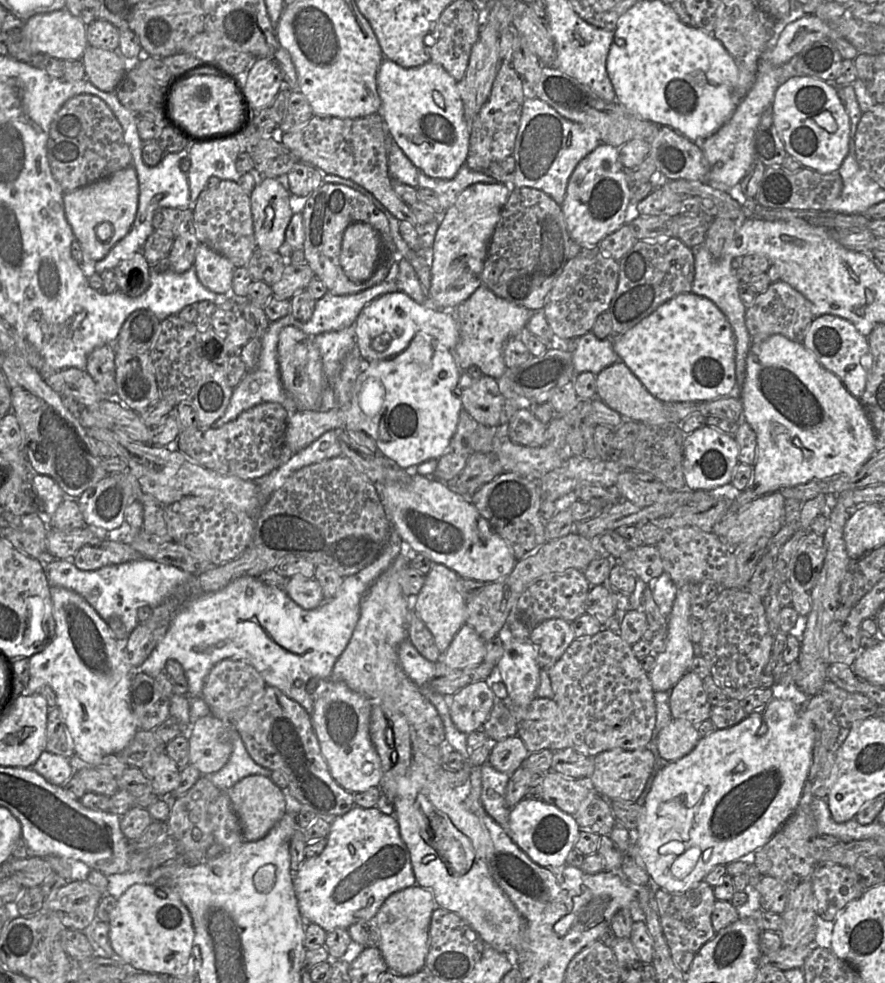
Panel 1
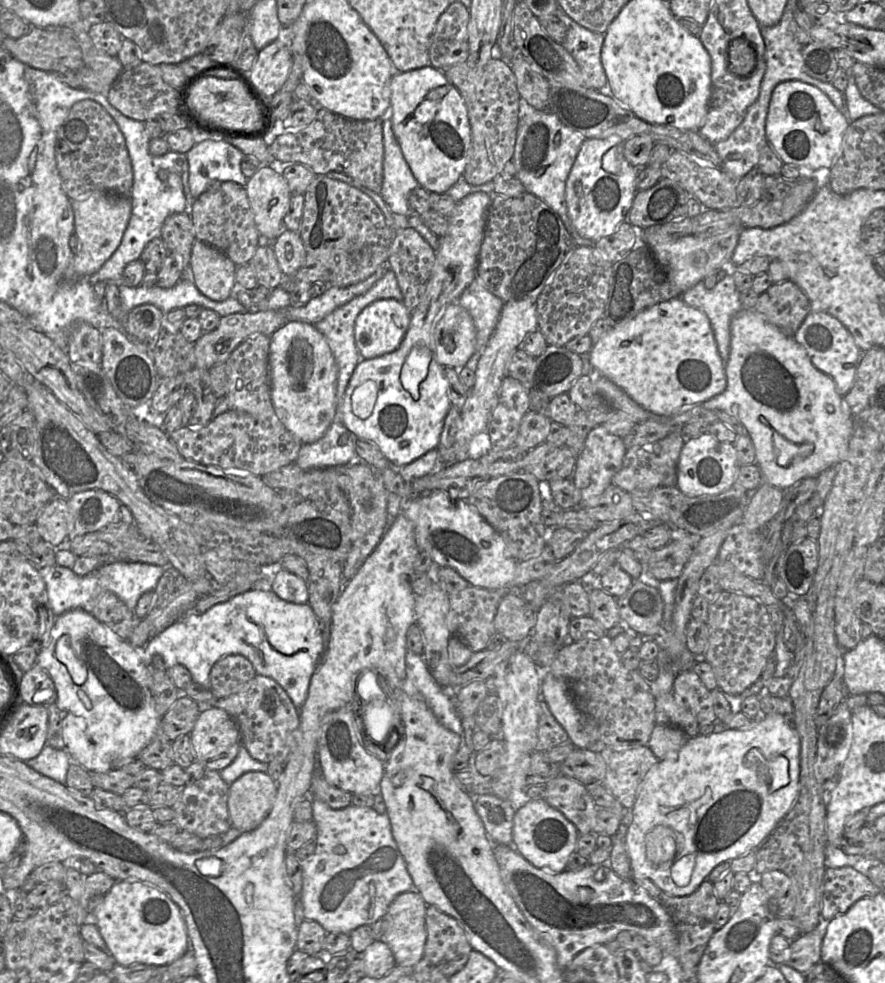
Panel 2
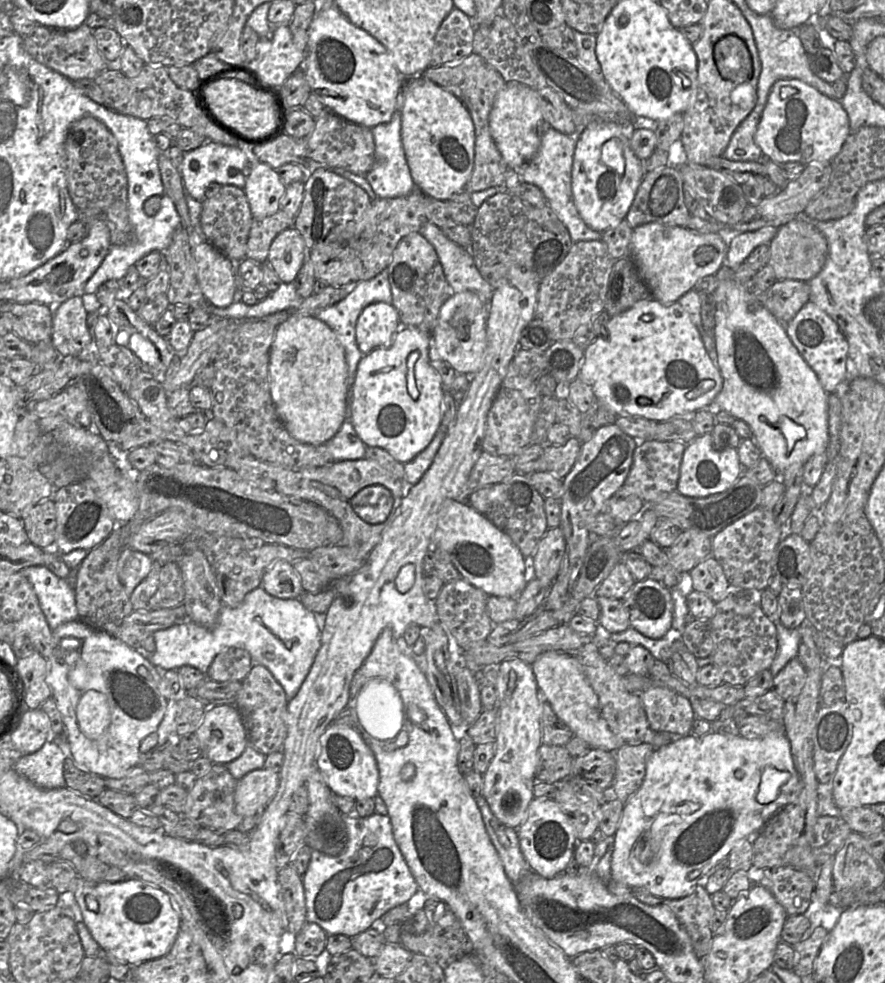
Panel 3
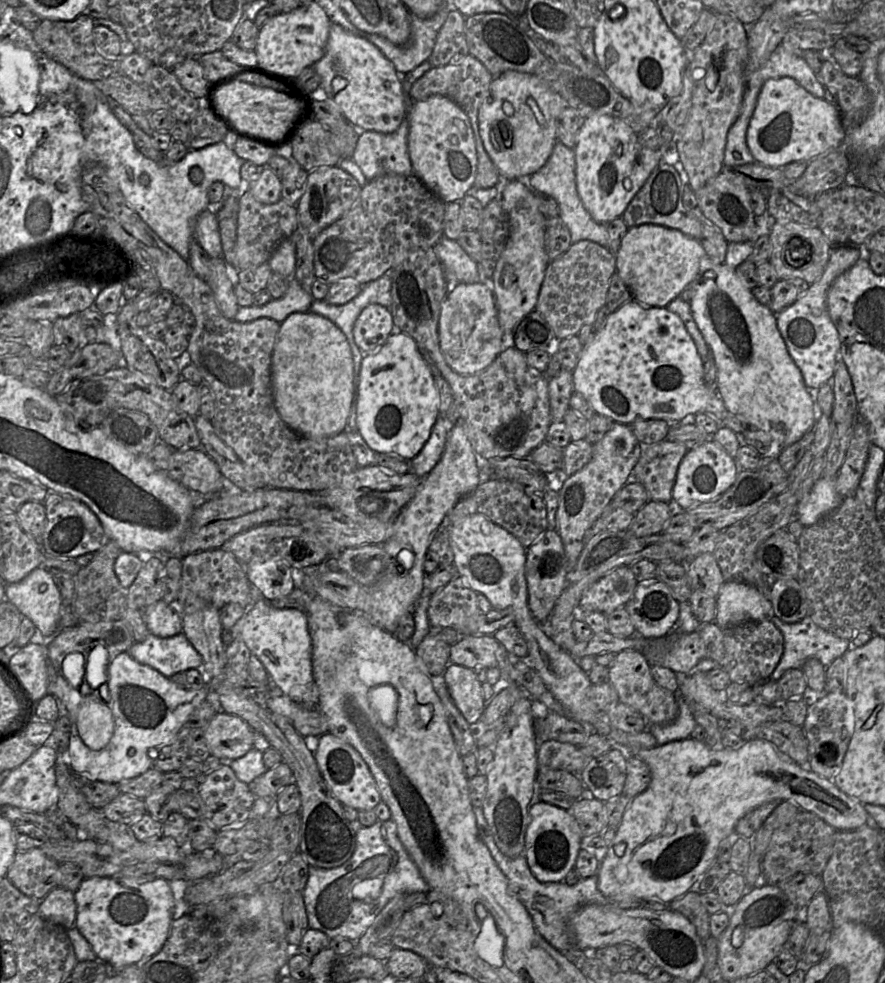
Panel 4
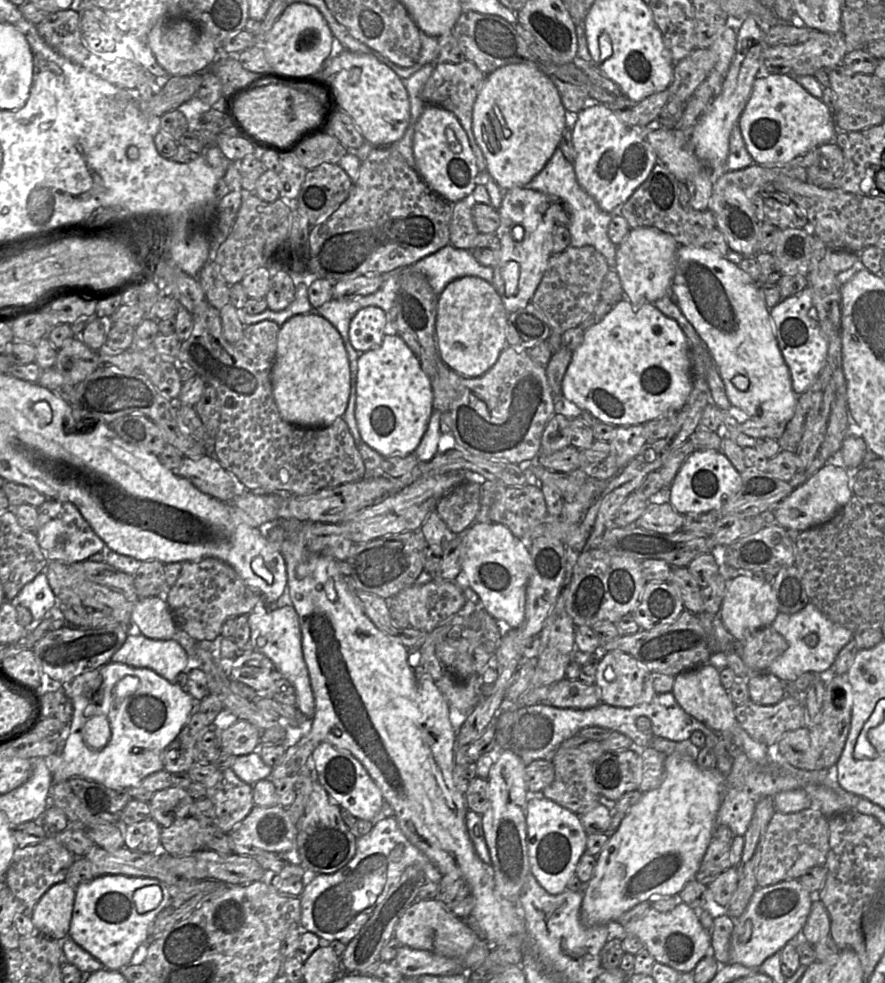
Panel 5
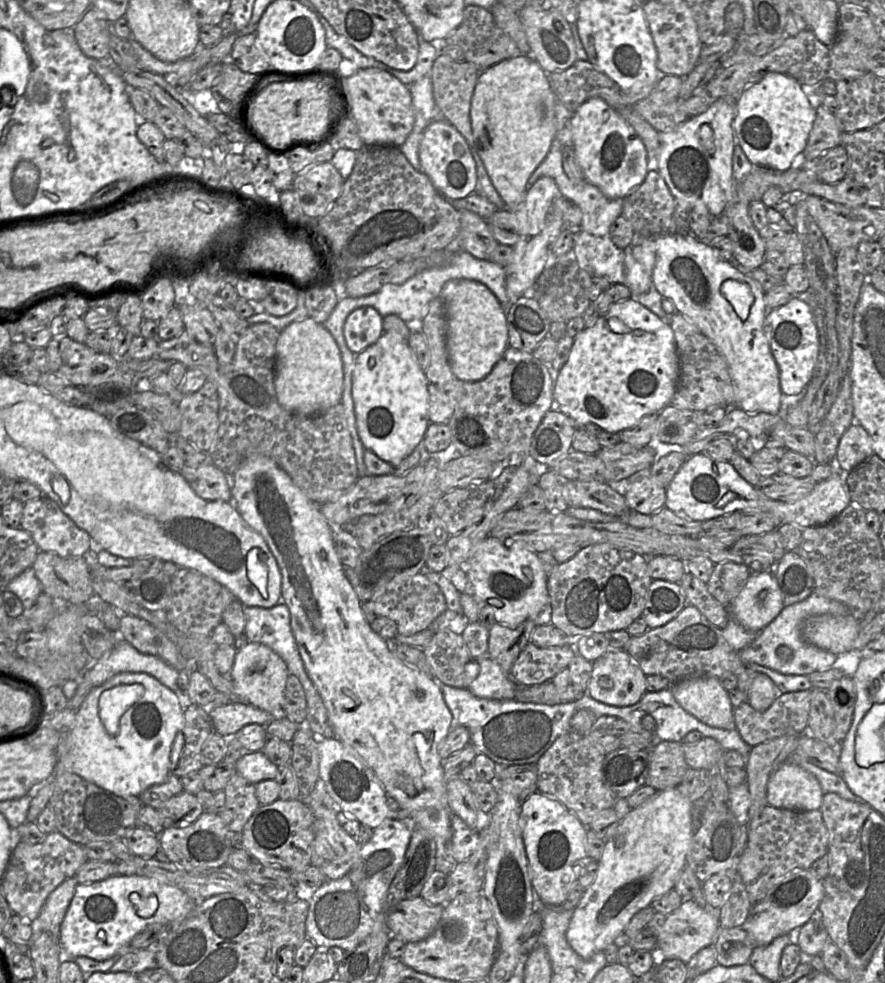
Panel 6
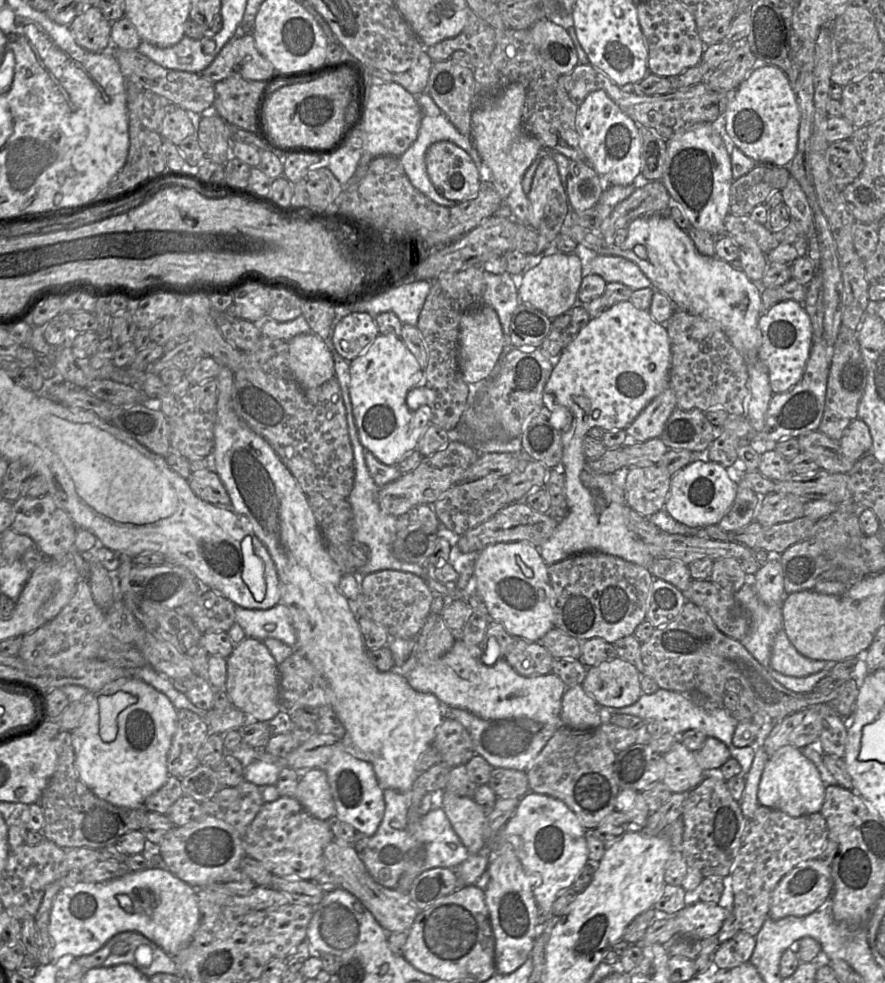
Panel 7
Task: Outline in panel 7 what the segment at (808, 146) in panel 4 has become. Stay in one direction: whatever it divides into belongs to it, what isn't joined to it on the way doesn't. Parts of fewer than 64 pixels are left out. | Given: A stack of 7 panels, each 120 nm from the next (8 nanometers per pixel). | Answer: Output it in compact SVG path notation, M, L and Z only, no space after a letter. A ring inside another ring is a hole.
M754 67L736 89L723 118L734 145L759 164L788 167L795 157L801 114L795 90L780 68Z

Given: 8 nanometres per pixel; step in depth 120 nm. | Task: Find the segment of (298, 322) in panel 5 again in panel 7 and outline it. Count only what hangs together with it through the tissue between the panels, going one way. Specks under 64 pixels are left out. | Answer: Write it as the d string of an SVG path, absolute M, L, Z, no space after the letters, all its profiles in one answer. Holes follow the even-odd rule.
M313 332L289 341L289 366L304 388L317 388L335 377L333 355L325 341Z

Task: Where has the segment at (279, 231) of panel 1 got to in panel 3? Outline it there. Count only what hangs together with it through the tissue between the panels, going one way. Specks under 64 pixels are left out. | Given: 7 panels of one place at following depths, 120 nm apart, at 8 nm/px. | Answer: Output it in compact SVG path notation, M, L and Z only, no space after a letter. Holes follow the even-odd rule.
M263 162L255 165L244 187L253 218L263 219L280 210L285 187L276 169Z

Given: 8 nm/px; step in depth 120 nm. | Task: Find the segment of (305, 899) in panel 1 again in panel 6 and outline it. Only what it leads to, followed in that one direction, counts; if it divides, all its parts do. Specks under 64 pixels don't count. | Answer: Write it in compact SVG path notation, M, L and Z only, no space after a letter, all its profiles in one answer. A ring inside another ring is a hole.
M387 818L373 831L373 836L359 849L359 859L353 868L342 878L327 880L319 888L307 895L309 910L306 919L306 936L317 947L337 946L345 952L352 952L374 929L375 923L386 920L385 903L387 894L396 873L401 868L411 840L411 830L398 819Z

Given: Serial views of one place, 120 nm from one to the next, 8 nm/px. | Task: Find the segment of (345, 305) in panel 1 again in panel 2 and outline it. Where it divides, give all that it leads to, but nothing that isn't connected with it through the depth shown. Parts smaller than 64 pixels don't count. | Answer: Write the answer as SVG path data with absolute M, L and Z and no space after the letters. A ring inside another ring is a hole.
M380 266L374 274L354 285L329 288L319 296L313 296L304 306L290 307L287 311L288 321L302 321L316 324L335 309L348 303L355 297L366 293L386 272L388 266Z

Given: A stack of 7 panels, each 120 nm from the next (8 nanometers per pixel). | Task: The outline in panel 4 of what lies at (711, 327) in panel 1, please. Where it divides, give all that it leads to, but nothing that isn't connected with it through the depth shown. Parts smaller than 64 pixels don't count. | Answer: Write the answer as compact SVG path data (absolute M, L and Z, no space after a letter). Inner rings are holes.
M629 301L613 311L603 328L583 344L572 378L574 391L581 393L596 413L625 425L646 419L679 423L687 415L696 413L708 413L716 421L722 422L729 411L718 390L706 387L703 362L684 323L677 314L665 307L642 307L636 301Z

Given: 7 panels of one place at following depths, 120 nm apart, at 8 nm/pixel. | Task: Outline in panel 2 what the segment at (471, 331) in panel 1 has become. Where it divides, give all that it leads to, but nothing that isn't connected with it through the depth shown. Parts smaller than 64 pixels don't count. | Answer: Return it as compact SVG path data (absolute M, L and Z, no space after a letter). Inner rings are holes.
M476 274L473 281L460 295L458 303L472 316L476 327L475 351L464 367L475 371L484 348L493 333L504 301L491 293Z

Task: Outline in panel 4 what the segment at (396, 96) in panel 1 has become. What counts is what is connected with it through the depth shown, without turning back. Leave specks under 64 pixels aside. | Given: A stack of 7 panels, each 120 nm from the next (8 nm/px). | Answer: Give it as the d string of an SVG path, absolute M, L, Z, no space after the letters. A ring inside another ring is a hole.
M433 95L414 101L410 113L408 152L414 175L443 202L461 200L474 188L477 172L474 133L466 113L452 100Z

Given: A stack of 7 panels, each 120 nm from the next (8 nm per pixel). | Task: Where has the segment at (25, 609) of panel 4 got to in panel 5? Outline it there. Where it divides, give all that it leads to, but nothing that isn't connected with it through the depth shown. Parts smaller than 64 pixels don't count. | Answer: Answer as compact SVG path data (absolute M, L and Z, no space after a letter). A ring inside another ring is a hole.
M44 571L25 584L15 599L31 612L35 622L43 620L45 615L58 605L58 598L51 589Z

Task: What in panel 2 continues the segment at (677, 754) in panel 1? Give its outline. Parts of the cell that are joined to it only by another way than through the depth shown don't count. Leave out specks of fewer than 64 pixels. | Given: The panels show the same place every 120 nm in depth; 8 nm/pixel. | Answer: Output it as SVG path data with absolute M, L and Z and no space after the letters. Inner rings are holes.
M656 724L647 746L658 760L668 759L676 755L688 739L679 727Z

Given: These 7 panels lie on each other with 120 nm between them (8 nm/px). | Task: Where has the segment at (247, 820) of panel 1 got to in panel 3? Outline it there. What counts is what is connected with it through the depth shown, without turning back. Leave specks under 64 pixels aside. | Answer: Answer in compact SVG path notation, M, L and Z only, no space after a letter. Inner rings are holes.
M269 769L253 770L237 781L234 794L235 811L240 816L249 817L262 814L275 796L280 783L280 775Z

